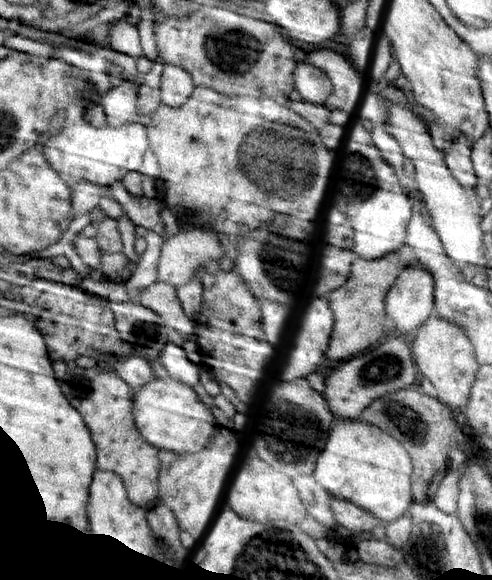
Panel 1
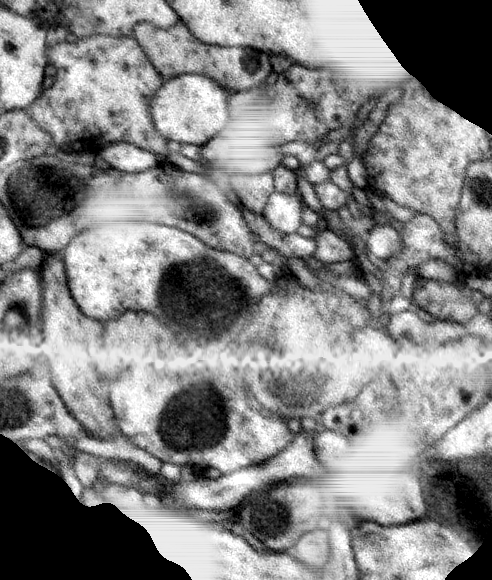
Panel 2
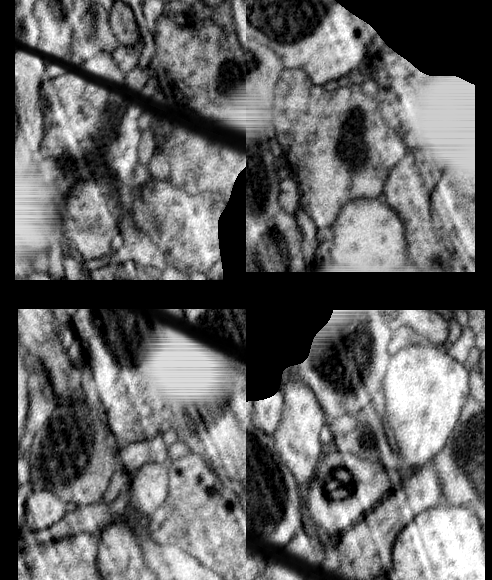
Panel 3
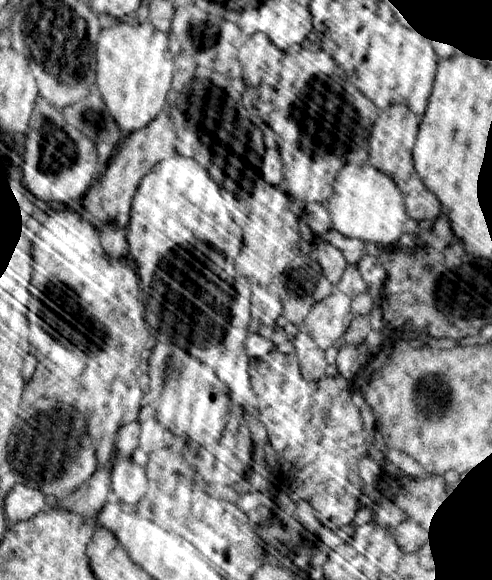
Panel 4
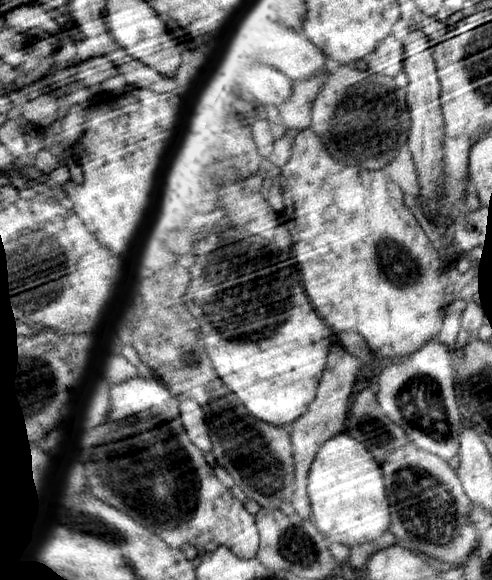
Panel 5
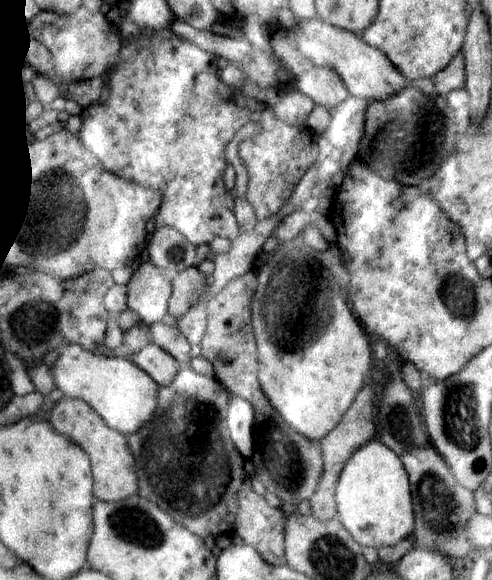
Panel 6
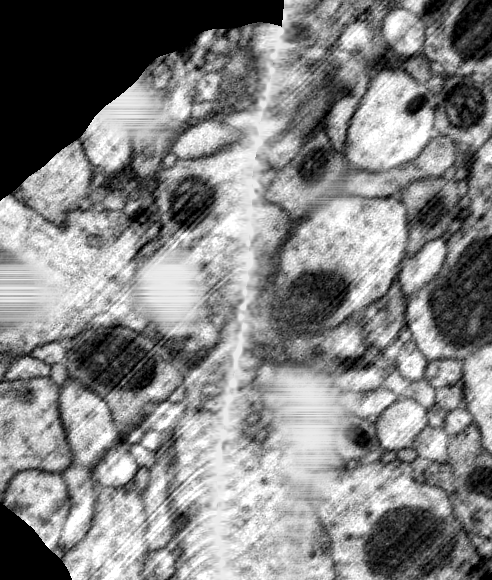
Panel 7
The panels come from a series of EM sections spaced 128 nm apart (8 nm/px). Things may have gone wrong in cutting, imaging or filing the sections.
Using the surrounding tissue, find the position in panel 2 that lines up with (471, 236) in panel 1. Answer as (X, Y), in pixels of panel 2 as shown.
(73, 465)

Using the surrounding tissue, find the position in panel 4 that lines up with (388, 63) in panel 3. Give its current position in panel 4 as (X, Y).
(346, 23)

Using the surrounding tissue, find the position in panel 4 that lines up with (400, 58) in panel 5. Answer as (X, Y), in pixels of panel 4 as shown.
(12, 497)

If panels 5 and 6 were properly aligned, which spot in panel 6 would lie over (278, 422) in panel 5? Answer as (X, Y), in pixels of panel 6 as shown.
(321, 431)

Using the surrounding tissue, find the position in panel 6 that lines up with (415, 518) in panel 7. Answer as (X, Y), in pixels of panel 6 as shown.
(61, 239)

